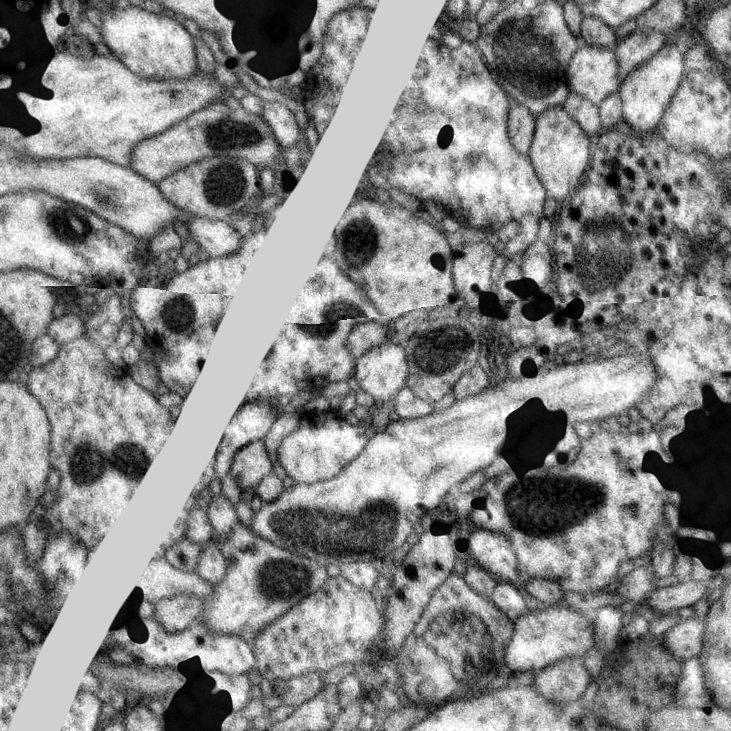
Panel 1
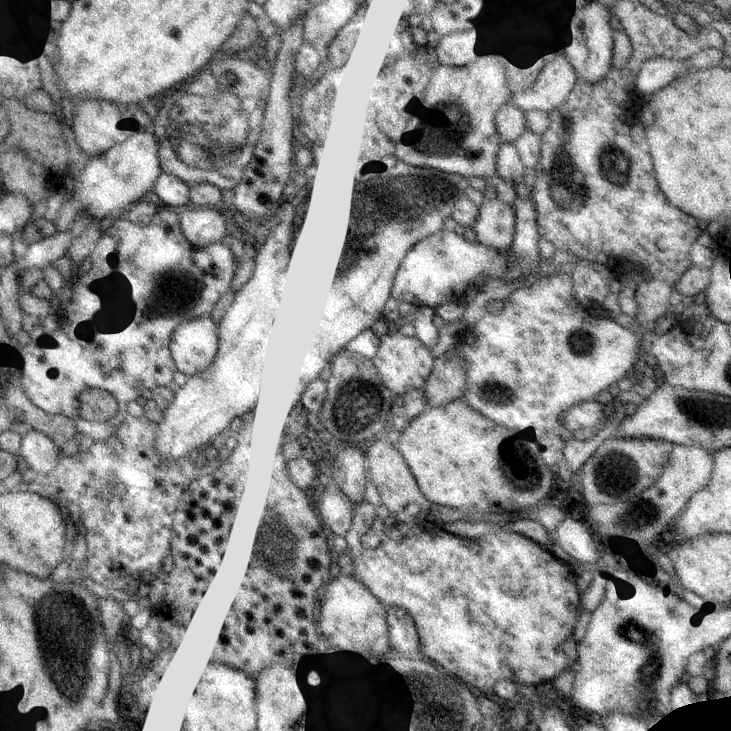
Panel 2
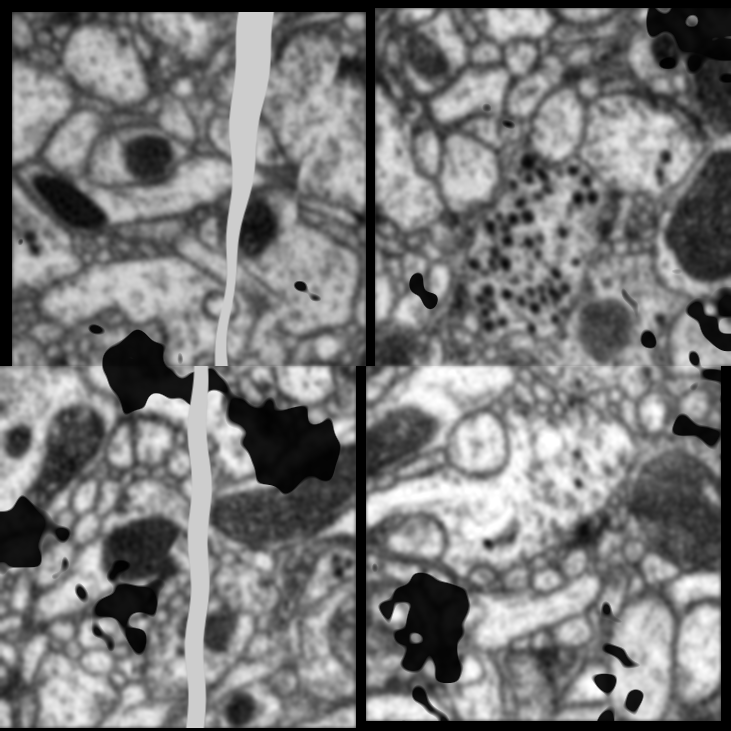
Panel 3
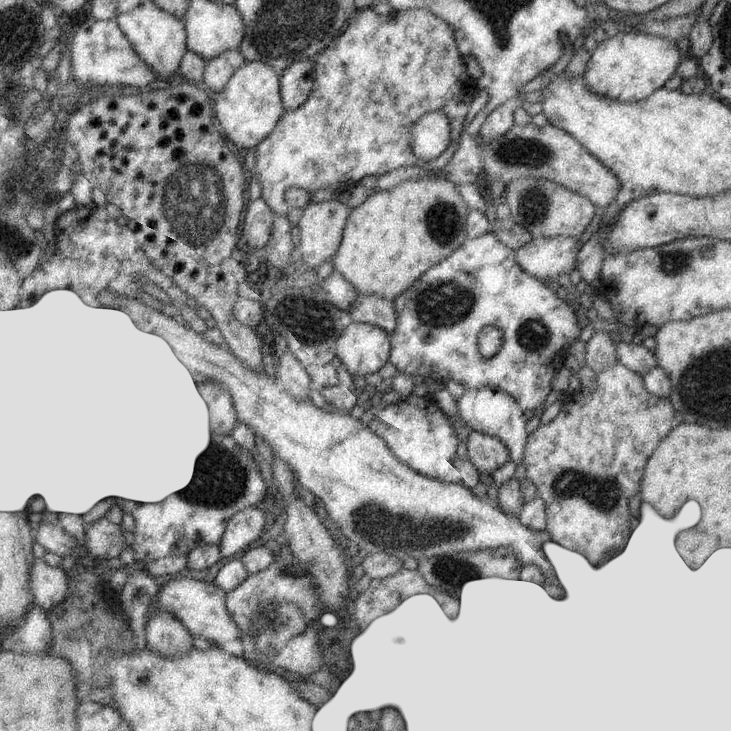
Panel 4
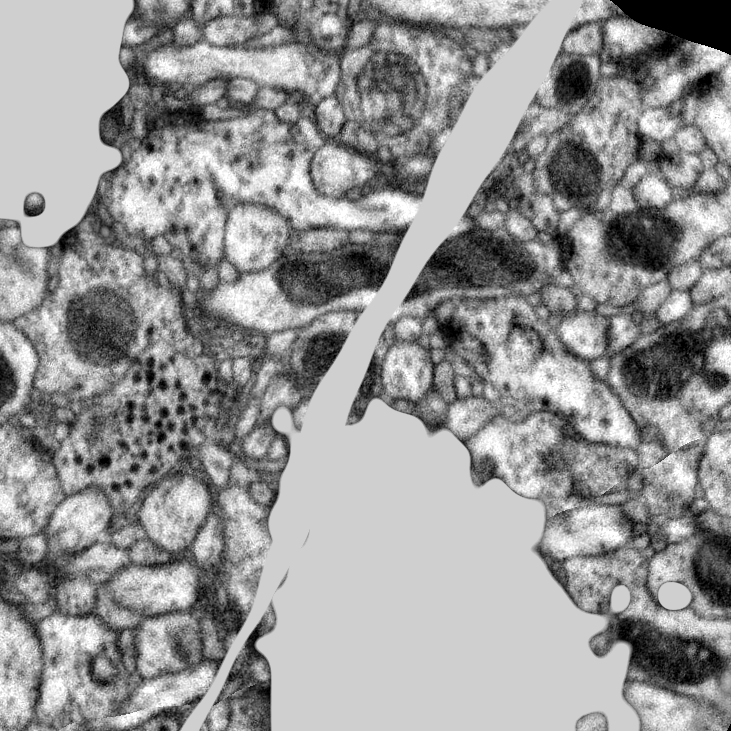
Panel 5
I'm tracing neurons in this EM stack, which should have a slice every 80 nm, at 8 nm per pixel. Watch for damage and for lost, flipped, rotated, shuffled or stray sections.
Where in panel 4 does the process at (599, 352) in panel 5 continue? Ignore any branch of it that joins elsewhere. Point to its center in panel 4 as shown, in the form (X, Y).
(486, 454)

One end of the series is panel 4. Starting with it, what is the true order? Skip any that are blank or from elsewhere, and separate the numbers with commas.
4, 1, 2, 3, 5

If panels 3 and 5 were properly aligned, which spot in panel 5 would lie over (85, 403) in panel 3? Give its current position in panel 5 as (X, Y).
(635, 398)

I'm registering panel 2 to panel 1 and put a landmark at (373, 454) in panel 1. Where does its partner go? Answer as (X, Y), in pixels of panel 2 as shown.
(378, 287)

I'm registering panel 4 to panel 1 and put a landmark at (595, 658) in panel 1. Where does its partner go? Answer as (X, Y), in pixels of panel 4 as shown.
(142, 621)

